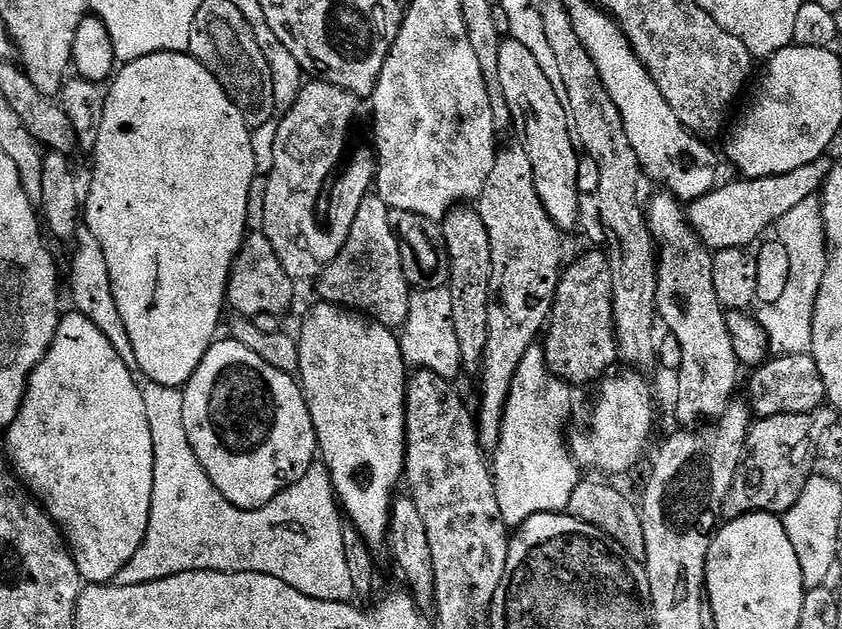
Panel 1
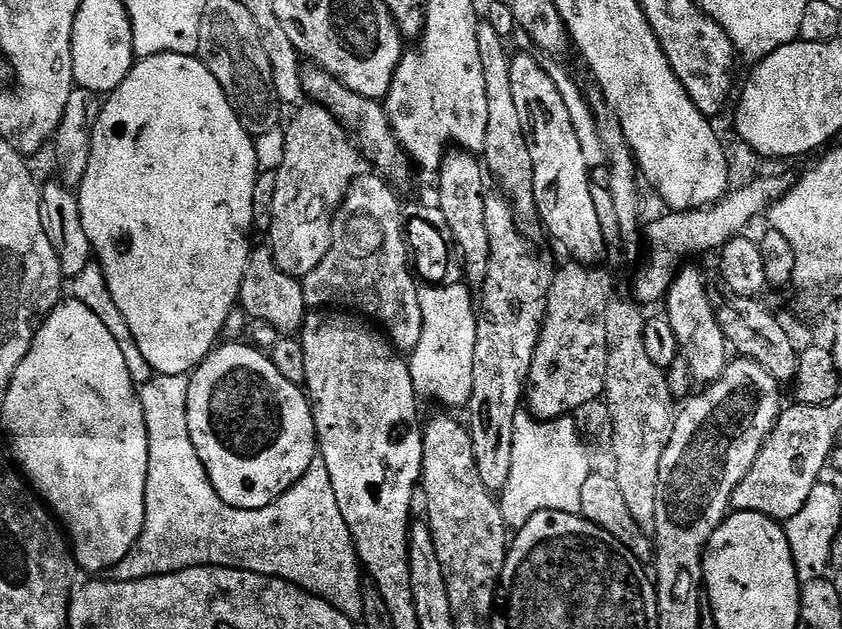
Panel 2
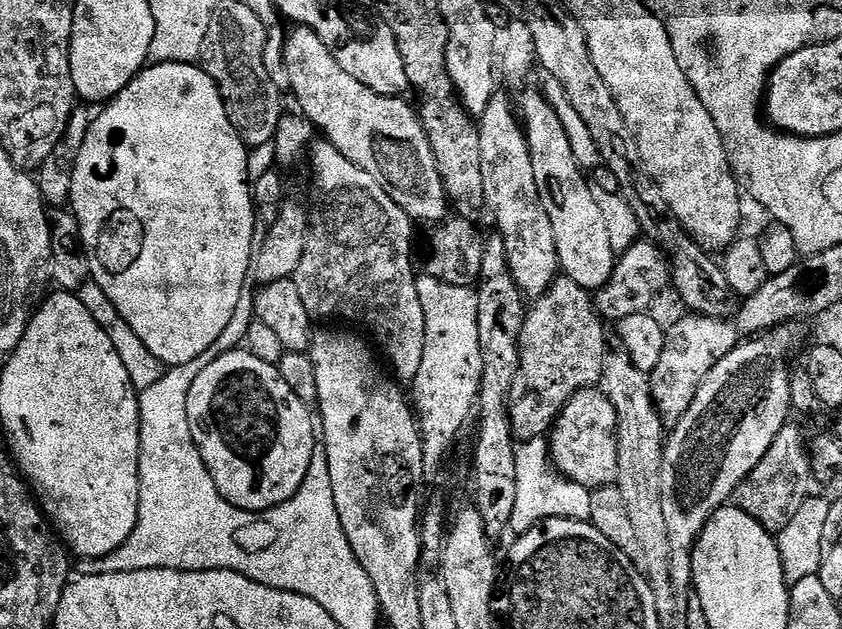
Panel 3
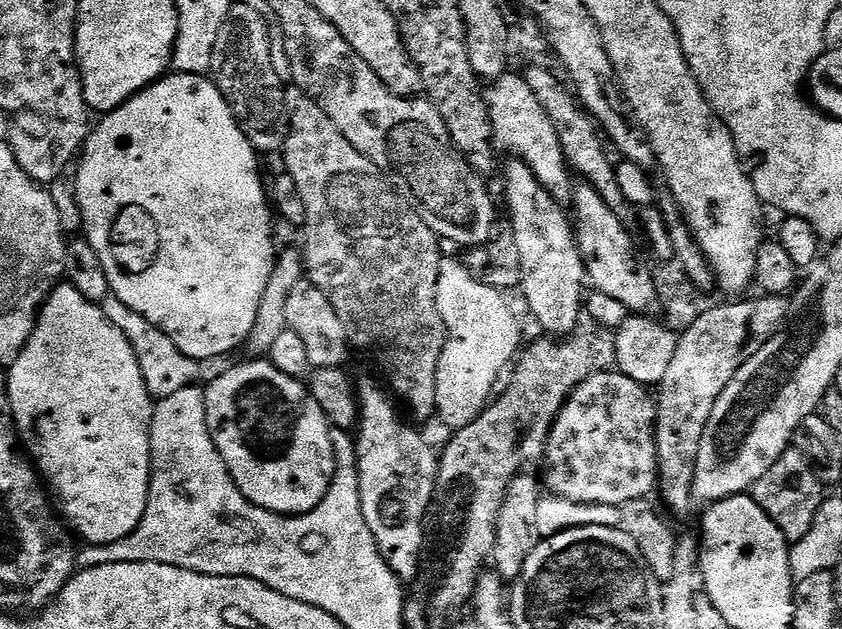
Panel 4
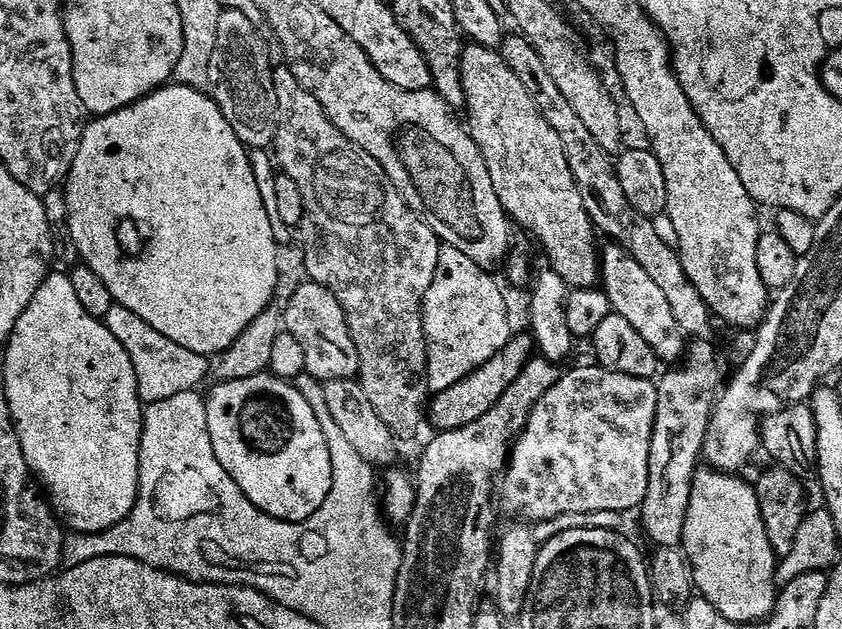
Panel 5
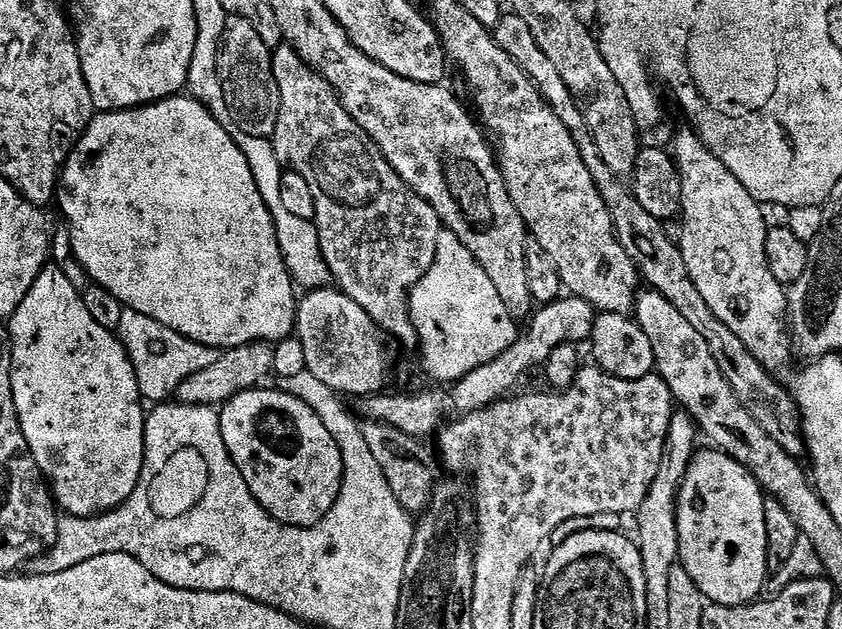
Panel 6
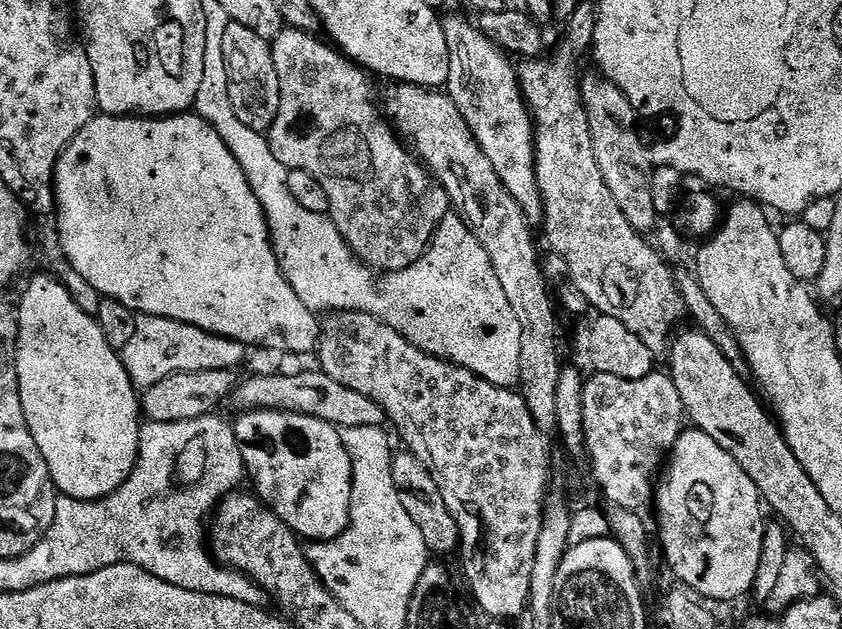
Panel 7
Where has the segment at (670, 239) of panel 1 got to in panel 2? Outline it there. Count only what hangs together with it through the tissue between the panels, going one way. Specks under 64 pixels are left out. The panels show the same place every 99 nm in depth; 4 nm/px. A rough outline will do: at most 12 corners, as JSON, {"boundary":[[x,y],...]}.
{"boundary":[[681,267],[668,288],[668,325],[697,385],[730,363],[709,285]]}

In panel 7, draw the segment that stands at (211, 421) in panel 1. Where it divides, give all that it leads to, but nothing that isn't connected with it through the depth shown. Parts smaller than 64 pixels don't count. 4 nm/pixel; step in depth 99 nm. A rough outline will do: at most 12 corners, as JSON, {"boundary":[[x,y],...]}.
{"boundary":[[243,413],[251,487],[297,537],[350,522],[352,463],[335,424]]}

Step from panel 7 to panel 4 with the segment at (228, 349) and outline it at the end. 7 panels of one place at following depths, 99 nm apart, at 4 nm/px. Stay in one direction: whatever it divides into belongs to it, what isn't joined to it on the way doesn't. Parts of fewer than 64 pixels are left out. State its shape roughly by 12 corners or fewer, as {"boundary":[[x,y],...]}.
{"boundary":[[105,300],[132,344],[157,401],[201,383],[201,361],[182,354],[142,314]]}

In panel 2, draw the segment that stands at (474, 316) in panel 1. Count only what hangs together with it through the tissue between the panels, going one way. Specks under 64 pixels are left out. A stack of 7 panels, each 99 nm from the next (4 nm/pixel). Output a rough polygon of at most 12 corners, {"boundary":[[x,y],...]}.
{"boundary":[[449,150],[438,207],[456,242],[462,276],[484,287],[490,265],[486,168]]}

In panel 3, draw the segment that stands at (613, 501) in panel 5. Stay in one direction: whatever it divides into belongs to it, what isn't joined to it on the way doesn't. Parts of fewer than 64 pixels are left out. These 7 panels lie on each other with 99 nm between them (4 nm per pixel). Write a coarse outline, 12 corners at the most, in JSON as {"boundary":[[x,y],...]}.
{"boundary":[[583,388],[550,433],[550,458],[573,484],[617,483],[619,416]]}

